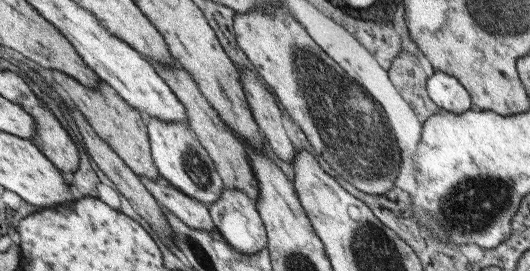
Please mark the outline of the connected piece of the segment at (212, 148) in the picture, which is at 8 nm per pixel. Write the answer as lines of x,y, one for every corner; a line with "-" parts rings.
157,61
151,63
161,73
164,80
172,86
173,93
179,99
181,106
184,107
185,122
196,134
197,141
207,150
208,156
213,160
217,175
221,177
225,187
242,191
253,198
253,201
257,200
259,197
259,183
253,179
252,167
249,167
249,163
245,159
246,149
243,149
240,138
233,133
232,129
229,129
228,125
225,125
224,121
221,121
219,114
209,105
189,73
181,69
180,66
177,69
175,67
169,69
167,65
158,64

